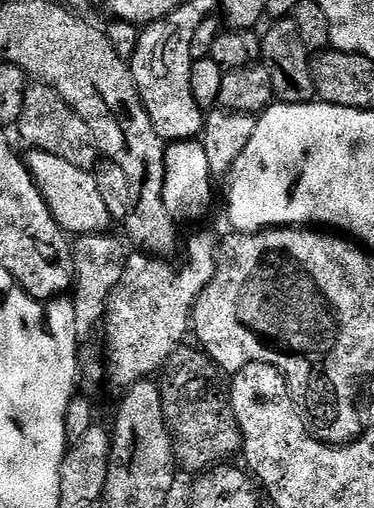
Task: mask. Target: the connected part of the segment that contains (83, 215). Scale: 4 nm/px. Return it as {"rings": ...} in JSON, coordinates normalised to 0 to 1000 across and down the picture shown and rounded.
{"rings":[[[78,293],[59,311],[96,358],[147,437],[187,465],[281,459],[299,441],[289,409],[259,374],[254,341],[203,329],[128,299]]]}

